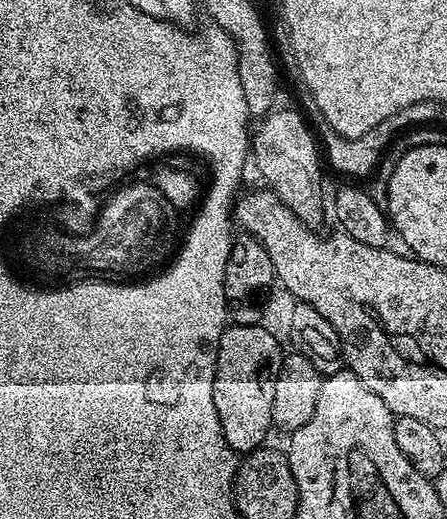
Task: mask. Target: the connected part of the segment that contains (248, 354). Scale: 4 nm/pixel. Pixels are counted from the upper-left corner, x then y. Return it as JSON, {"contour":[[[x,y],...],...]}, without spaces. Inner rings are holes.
{"contour":[[[261,324],[227,325],[218,341],[218,359],[214,369],[212,400],[220,416],[224,440],[239,455],[257,450],[272,434],[272,396],[276,393],[276,376],[282,367],[283,347]]]}

